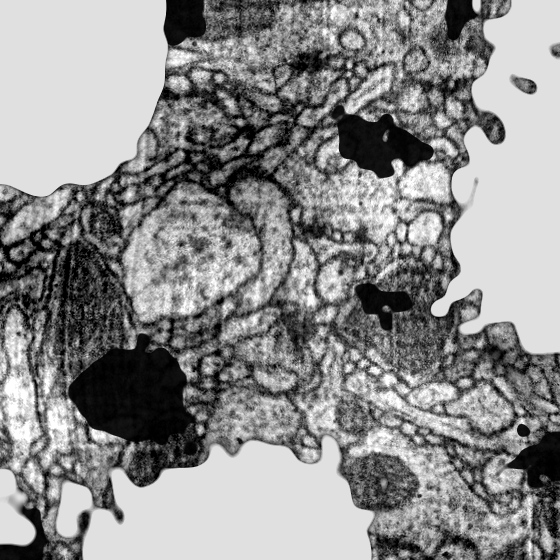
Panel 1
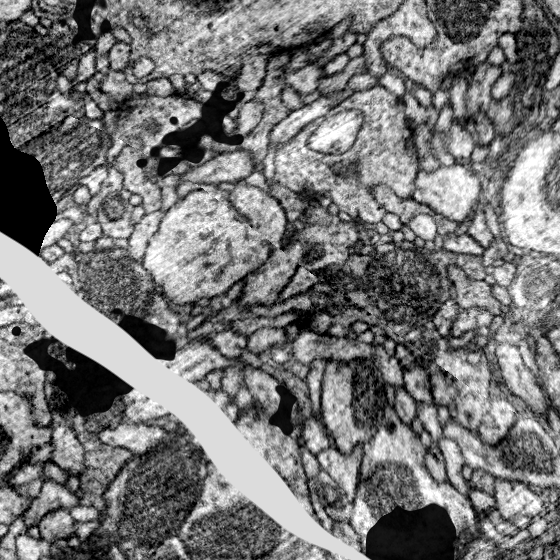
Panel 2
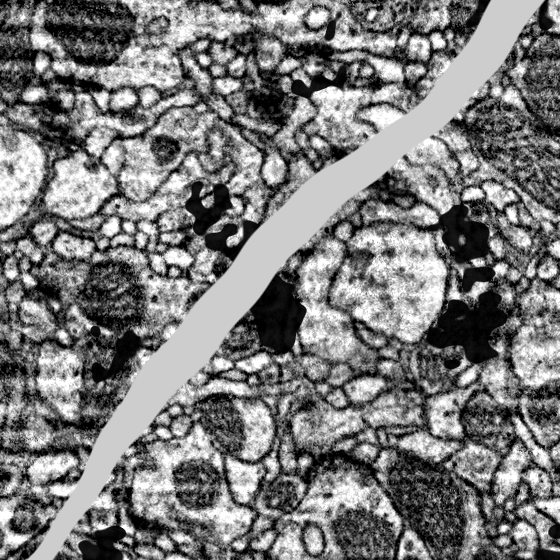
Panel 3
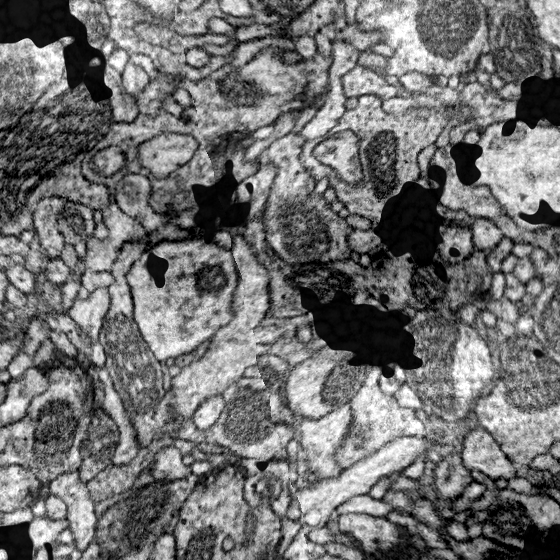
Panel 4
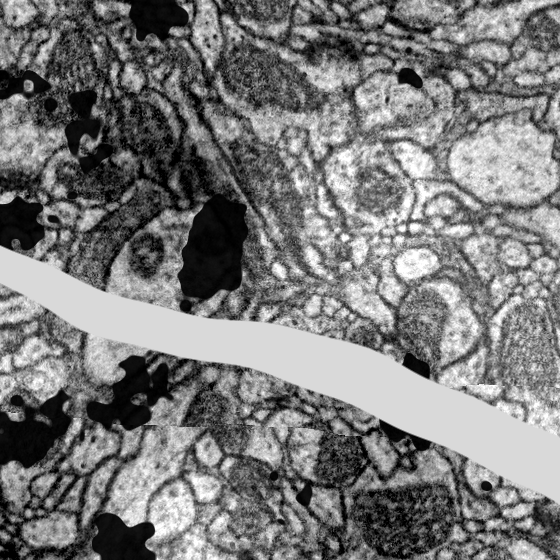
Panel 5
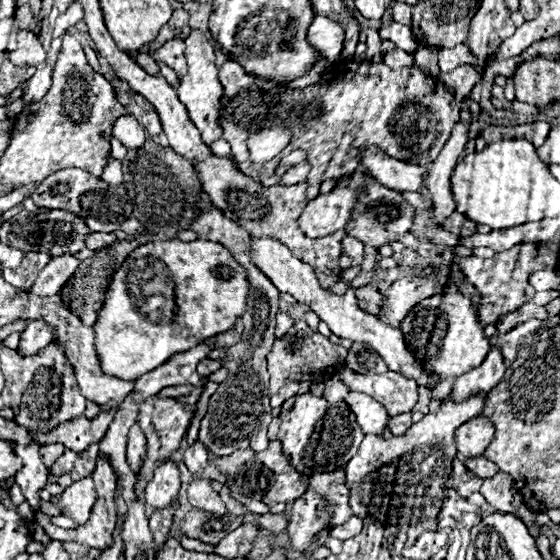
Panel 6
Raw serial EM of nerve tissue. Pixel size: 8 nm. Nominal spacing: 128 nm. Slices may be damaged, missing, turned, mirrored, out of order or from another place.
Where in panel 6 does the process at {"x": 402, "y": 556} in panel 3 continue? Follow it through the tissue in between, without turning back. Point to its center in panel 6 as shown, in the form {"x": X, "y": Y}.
{"x": 166, "y": 484}

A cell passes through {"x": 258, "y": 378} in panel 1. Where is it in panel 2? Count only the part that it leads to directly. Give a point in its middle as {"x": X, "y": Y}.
{"x": 308, "y": 346}

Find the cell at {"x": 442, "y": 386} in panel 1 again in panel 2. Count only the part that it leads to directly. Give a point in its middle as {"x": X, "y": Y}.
{"x": 420, "y": 383}

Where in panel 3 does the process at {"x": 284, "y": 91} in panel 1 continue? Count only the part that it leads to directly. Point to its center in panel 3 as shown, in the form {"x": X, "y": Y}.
{"x": 224, "y": 85}

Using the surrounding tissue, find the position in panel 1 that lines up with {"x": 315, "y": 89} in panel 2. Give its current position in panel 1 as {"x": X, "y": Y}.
{"x": 319, "y": 106}

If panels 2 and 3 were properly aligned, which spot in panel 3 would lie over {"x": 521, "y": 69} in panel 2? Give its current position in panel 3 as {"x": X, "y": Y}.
{"x": 26, "y": 83}

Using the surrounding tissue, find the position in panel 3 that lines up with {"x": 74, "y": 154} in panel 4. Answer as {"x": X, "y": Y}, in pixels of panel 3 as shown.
{"x": 488, "y": 153}

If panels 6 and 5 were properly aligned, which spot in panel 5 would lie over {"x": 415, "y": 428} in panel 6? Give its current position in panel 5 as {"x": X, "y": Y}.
{"x": 418, "y": 457}

